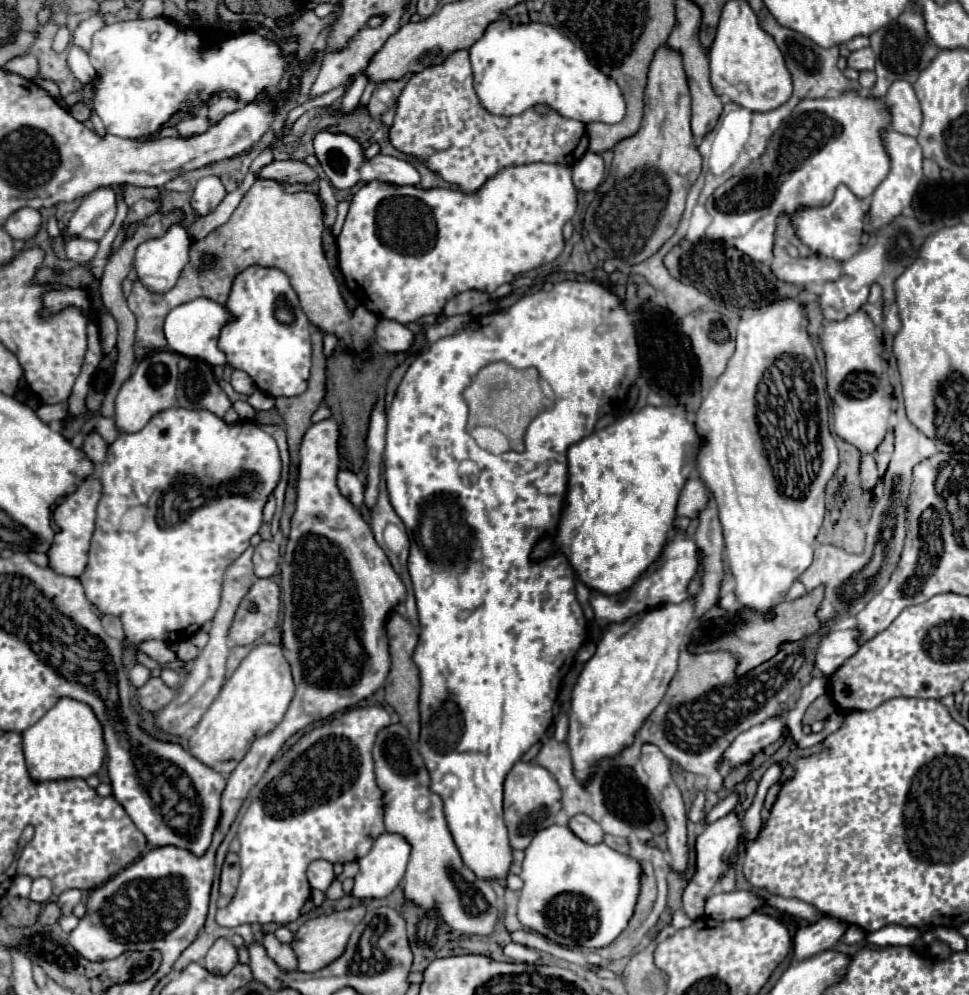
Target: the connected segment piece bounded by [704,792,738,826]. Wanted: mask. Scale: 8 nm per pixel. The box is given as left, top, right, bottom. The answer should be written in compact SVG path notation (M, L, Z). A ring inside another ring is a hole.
M730 792L728 796L724 796L708 814L706 814L706 818L704 818L704 826L708 826L710 822L716 822L718 818L722 818L722 816L726 816L734 806L738 804L738 796L736 796L736 792Z

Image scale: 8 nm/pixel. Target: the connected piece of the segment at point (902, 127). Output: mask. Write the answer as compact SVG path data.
M898 80L890 86L884 100L890 104L890 112L892 112L890 128L900 134L916 138L922 126L922 112L914 88L908 82Z

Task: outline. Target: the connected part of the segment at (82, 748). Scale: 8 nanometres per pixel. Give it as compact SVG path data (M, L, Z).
M62 698L44 714L44 718L24 730L22 742L28 774L34 782L58 778L88 778L96 774L104 762L102 728L90 706L72 698Z

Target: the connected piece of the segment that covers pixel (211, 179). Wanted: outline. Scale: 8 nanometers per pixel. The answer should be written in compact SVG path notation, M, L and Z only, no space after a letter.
M206 176L196 184L196 190L192 194L192 212L196 218L202 218L218 208L218 204L224 200L226 190L222 182L216 176Z

